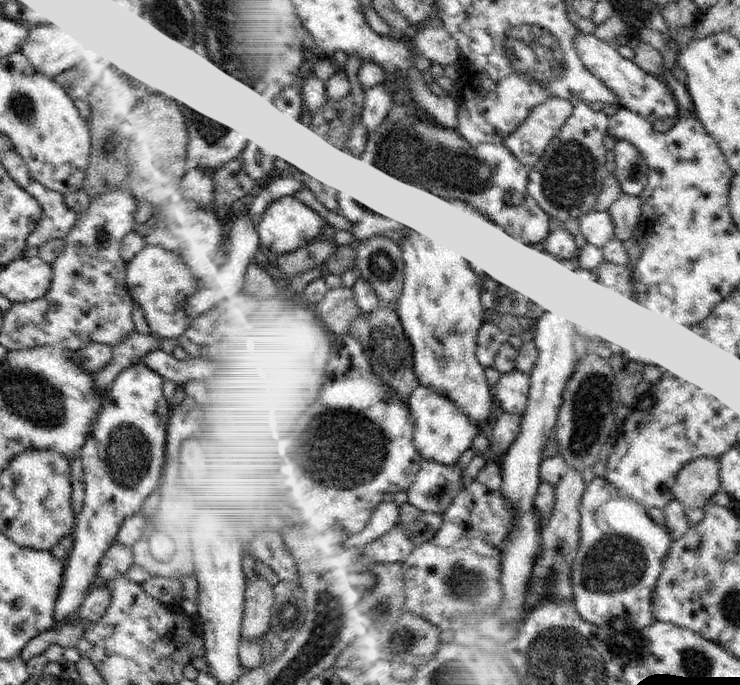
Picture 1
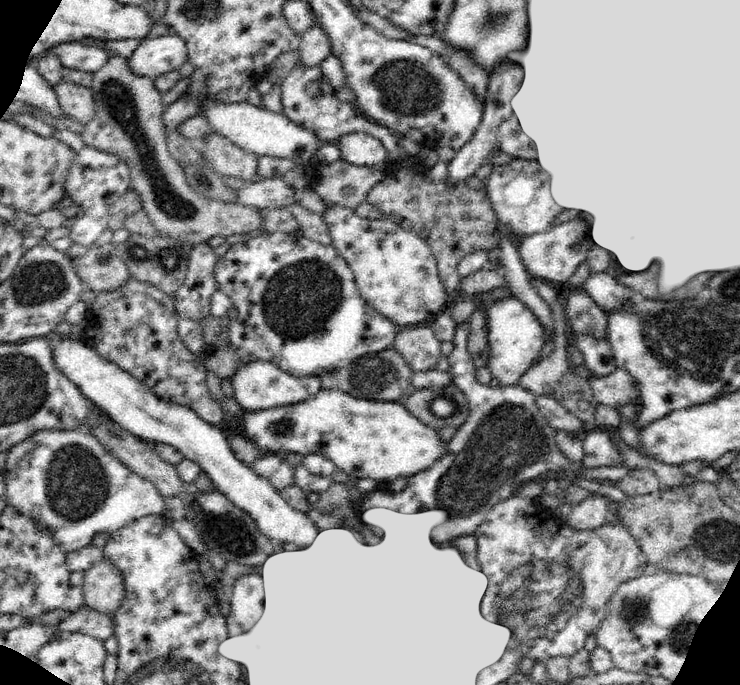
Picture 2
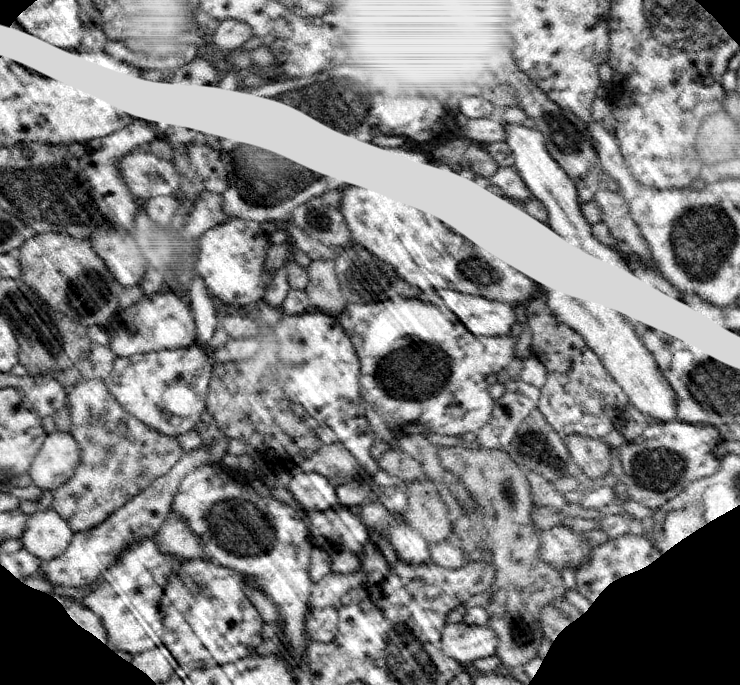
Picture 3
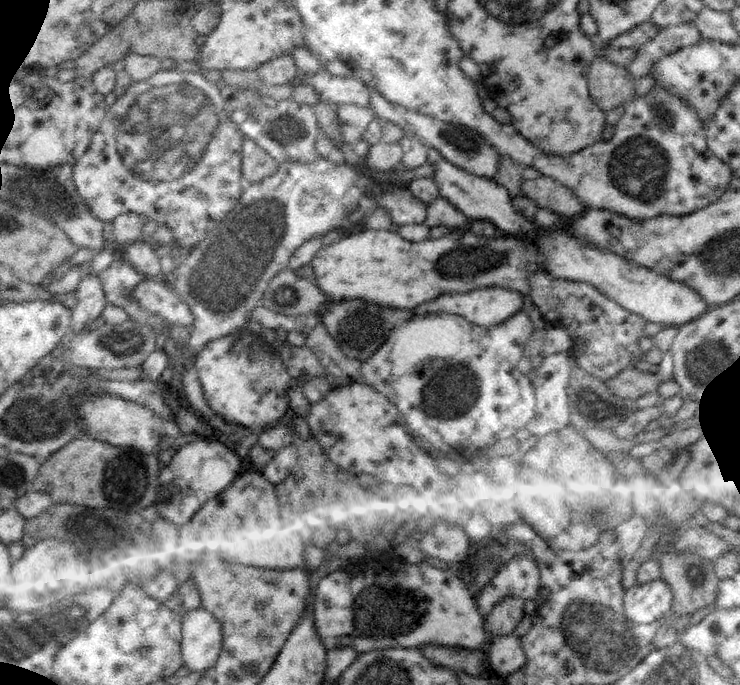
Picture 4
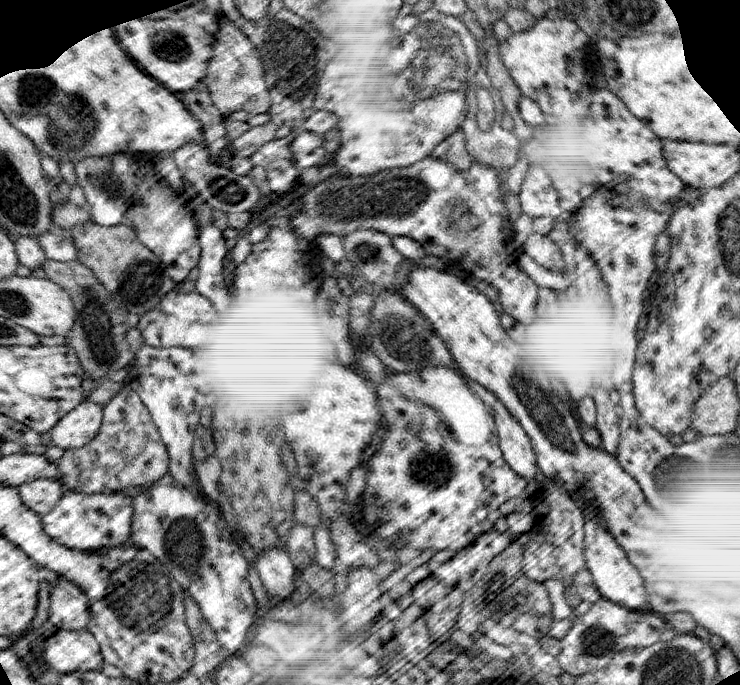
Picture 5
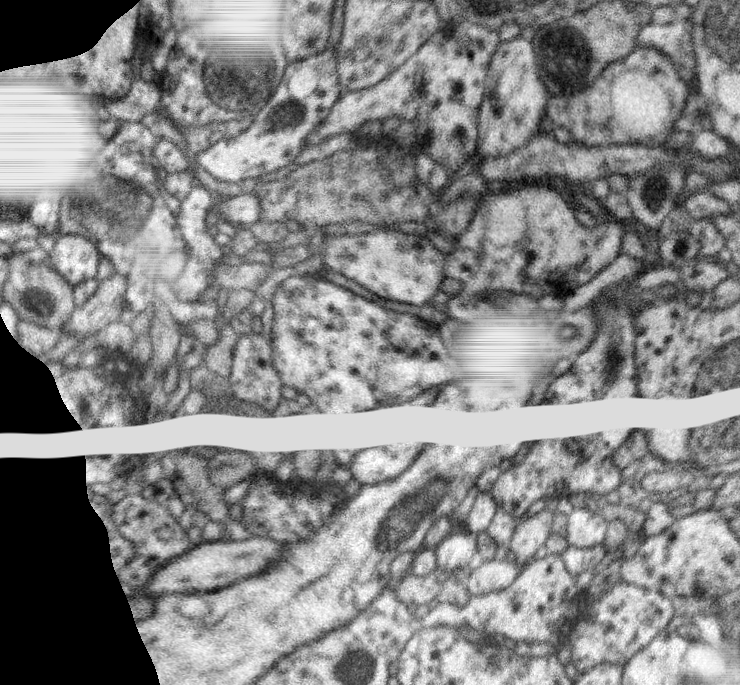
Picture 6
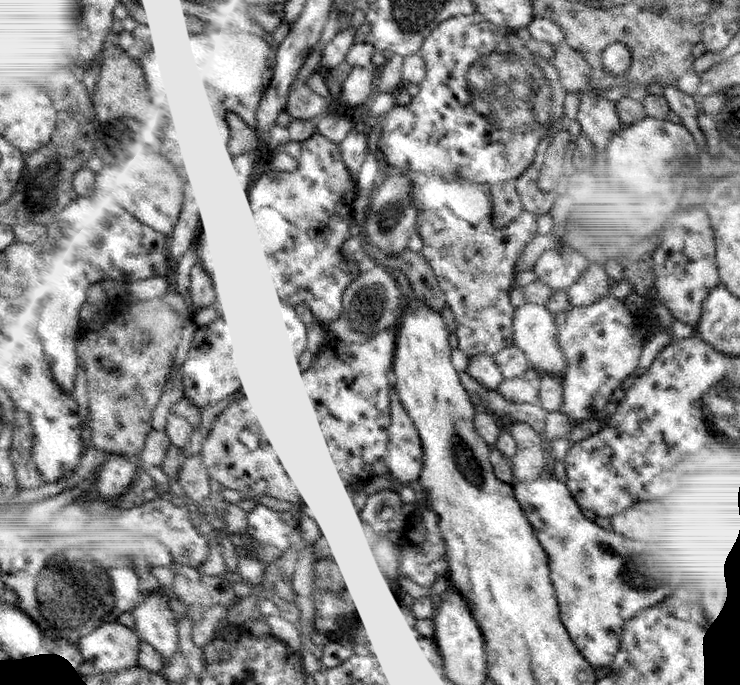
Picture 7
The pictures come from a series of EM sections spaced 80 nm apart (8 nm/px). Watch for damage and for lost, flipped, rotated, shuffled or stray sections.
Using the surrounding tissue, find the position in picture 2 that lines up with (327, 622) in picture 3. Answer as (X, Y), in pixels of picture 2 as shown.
(297, 26)

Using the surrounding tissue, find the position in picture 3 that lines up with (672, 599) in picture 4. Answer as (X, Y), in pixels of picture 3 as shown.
(492, 650)

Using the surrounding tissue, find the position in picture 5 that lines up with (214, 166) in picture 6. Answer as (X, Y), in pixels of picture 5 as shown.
(239, 618)

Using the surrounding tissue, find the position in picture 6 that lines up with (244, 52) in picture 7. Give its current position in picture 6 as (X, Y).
(657, 113)

